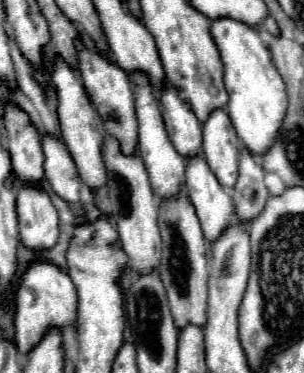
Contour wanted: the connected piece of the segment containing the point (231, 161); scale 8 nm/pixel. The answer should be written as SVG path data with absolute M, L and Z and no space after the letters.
M215 107L201 123L201 131L201 147L207 155L207 163L211 163L211 171L215 171L219 183L223 183L225 187L233 187L237 179L241 141L235 135L225 107Z

